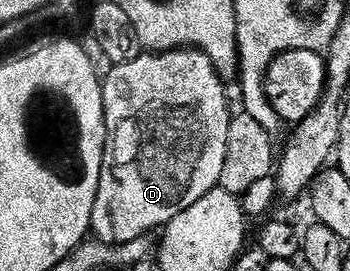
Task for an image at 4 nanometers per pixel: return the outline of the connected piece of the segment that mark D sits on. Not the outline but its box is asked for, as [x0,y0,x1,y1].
[90,48,232,246]

